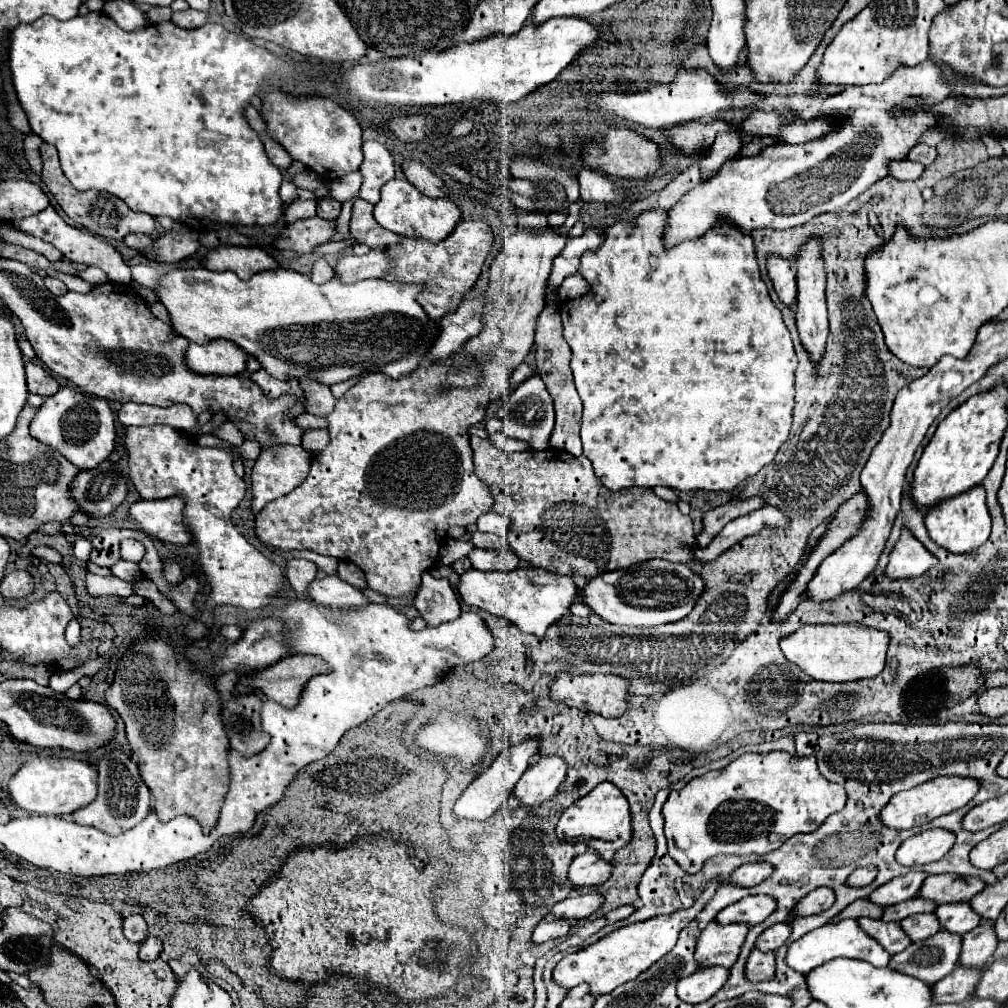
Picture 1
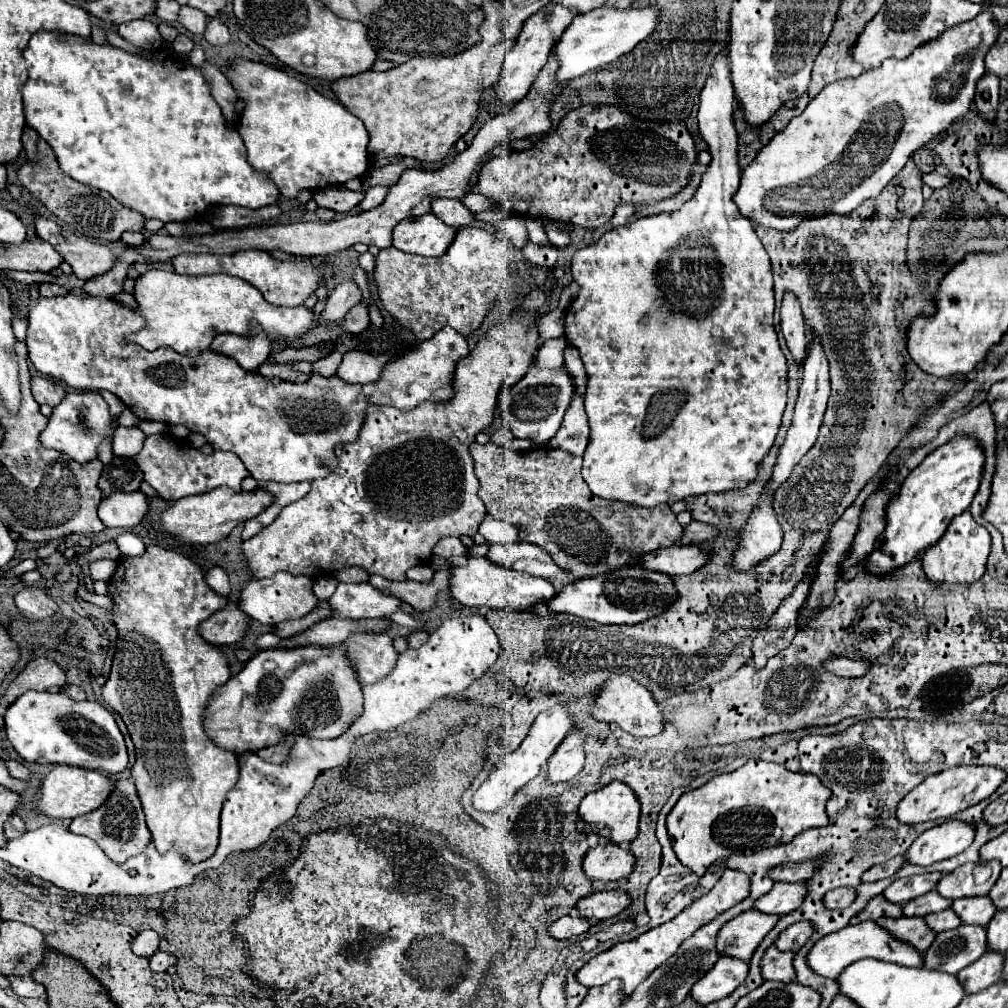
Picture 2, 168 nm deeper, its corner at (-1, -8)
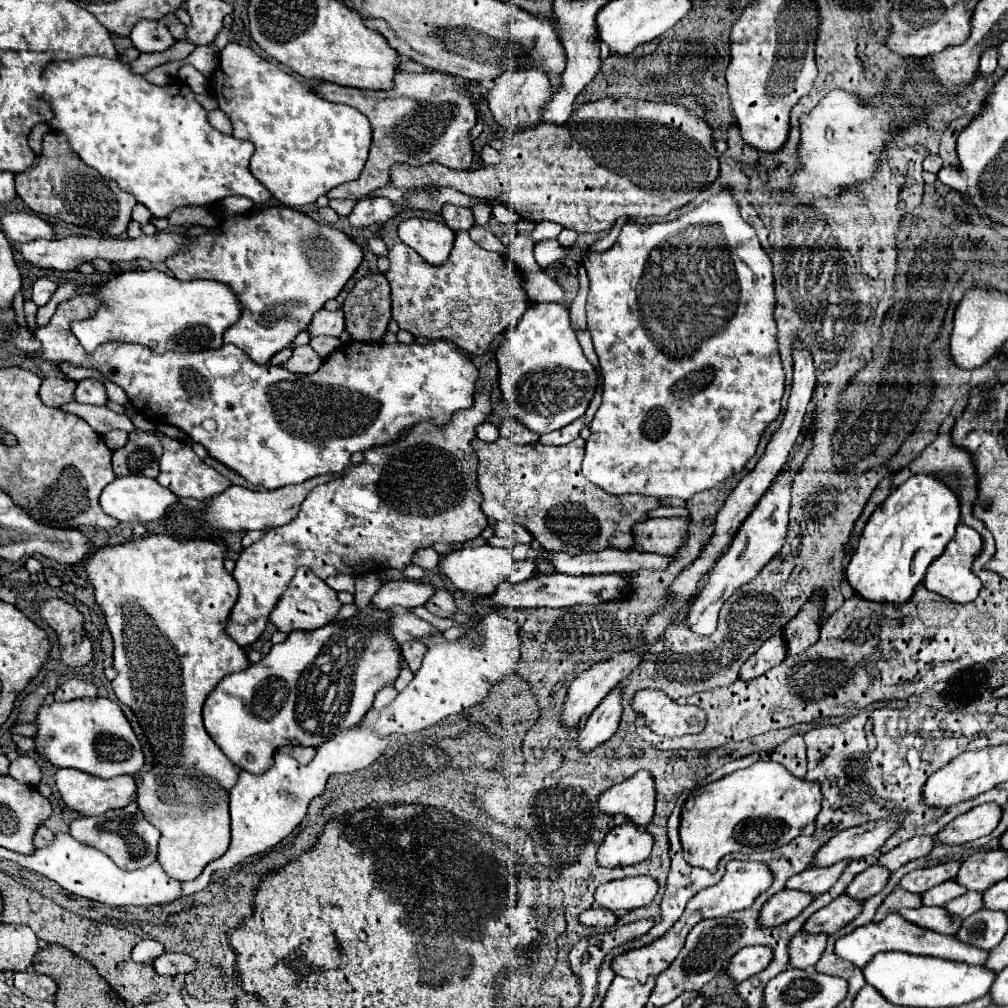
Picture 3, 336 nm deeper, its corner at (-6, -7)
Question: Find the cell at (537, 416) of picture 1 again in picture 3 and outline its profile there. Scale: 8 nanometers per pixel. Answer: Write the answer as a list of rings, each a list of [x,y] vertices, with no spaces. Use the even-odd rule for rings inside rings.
[[[554,302],[530,304],[520,322],[503,333],[496,360],[498,388],[504,394],[506,410],[538,434],[580,418],[602,384],[570,326],[568,308]]]

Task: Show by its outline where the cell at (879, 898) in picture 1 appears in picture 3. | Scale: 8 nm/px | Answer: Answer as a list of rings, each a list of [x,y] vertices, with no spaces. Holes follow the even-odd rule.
[[[950,860],[950,862],[944,862],[944,864],[938,864],[938,866],[932,866],[932,868],[918,868],[910,874],[906,874],[900,882],[900,886],[908,892],[916,892],[916,894],[922,894],[946,880],[952,880],[956,878],[960,870],[960,862],[958,860]]]

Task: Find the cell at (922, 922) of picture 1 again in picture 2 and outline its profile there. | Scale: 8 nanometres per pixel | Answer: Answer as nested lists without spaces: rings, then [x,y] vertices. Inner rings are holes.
[[[947,909],[947,911],[943,911],[943,913],[927,915],[927,917],[923,917],[923,919],[925,919],[927,927],[929,927],[931,931],[935,931],[935,933],[943,933],[943,931],[949,931],[949,929],[955,929],[955,927],[961,925],[961,923],[959,923],[959,917],[957,917],[951,909]]]

